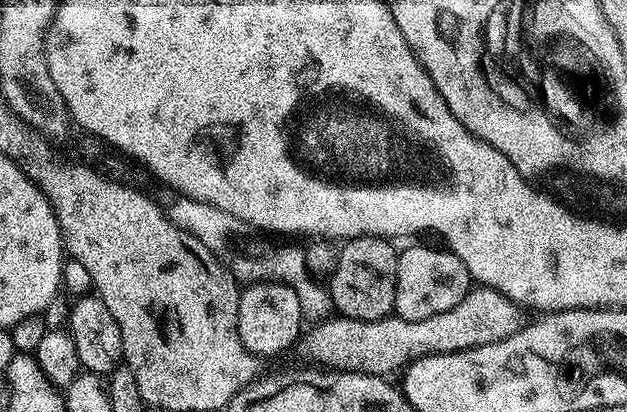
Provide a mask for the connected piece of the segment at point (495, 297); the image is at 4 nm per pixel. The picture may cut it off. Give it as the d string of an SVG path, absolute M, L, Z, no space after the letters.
M472 287L457 303L457 307L452 307L449 311L441 311L441 315L433 315L430 319L419 319L417 321L406 321L394 315L382 317L376 321L358 321L348 317L331 315L328 321L319 321L315 326L308 328L302 334L298 342L297 350L307 361L312 361L312 366L323 371L334 371L336 373L368 373L374 377L386 378L387 373L398 374L400 370L411 364L411 362L422 357L432 357L442 353L456 353L465 351L473 347L481 347L489 343L497 343L501 339L509 339L518 329L522 329L525 324L523 318L524 310L521 305L509 299L501 291L488 289L486 287Z

